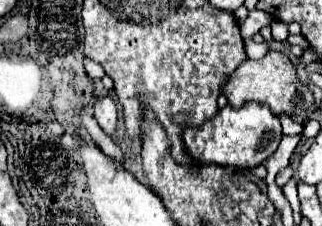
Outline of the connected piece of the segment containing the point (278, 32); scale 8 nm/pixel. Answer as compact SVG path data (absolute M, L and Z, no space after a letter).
M273 19L270 24L270 28L273 39L278 42L286 40L289 36L288 25L279 20Z

